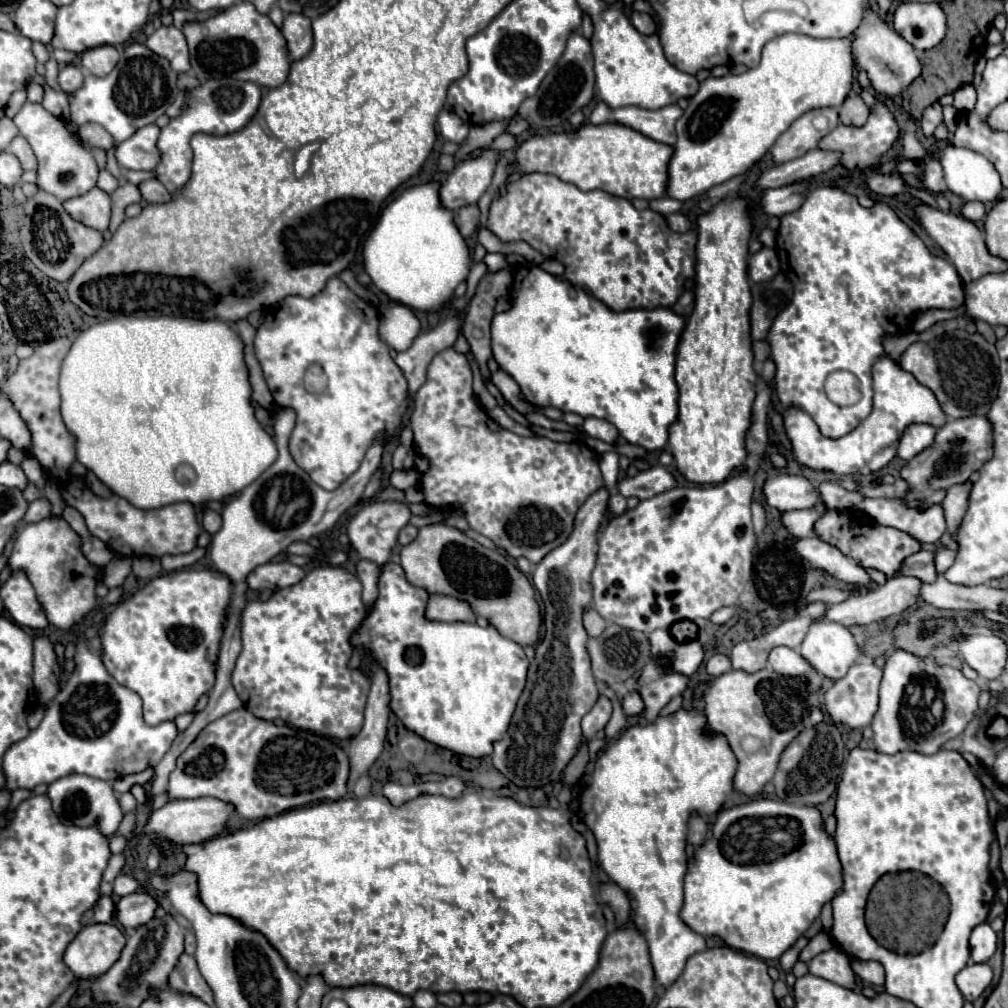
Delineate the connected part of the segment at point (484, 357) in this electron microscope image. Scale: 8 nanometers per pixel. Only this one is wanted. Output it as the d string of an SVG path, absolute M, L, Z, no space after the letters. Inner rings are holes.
M501 269L499 273L485 273L477 285L477 293L469 303L469 311L463 323L463 335L475 353L483 375L487 375L487 361L491 359L491 319L493 307L499 297L509 293L513 283L511 269Z

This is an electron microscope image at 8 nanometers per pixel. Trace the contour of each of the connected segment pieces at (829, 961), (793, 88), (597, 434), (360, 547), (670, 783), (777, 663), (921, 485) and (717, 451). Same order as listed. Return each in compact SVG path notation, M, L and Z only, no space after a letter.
M829 949L809 961L809 971L821 979L833 981L847 989L855 989L855 975L847 955L841 949Z
M787 33L769 41L763 47L761 63L753 69L747 69L741 75L707 77L701 83L699 91L689 99L687 109L675 125L677 143L669 163L667 195L679 201L687 201L715 185L721 185L745 173L771 149L775 139L783 131L787 131L787 127L803 113L823 107L839 107L851 91L853 79L855 65L851 55L851 39L815 39L799 33Z
M587 417L585 423L583 423L583 431L589 437L605 441L605 443L615 443L615 439L619 435L619 431L609 421L603 421L603 419L597 419L597 417Z
M385 501L385 503L369 503L365 507L361 507L355 517L349 521L347 525L347 535L353 543L353 547L357 549L359 557L369 559L373 563L387 563L393 545L397 543L397 535L399 531L409 523L411 519L411 511L409 505L399 503L399 501Z
M679 709L667 717L659 717L655 723L647 723L647 725L631 725L627 727L619 739L615 743L609 743L603 753L597 757L595 761L595 771L593 771L593 779L591 783L581 791L579 795L579 811L577 815L585 821L585 825L593 831L595 839L597 839L597 849L599 849L599 863L603 867L603 871L609 875L609 879L613 879L613 883L617 883L619 887L623 887L623 891L629 895L631 899L631 907L635 911L635 923L637 927L643 931L647 943L649 943L649 951L651 951L651 961L653 961L653 969L655 969L655 977L657 981L663 985L663 987L669 987L681 973L683 973L683 967L685 967L685 961L693 955L693 953L699 953L703 951L707 945L705 945L705 937L695 933L681 917L681 907L683 907L683 879L685 879L685 873L687 873L687 821L693 813L697 815L717 815L719 809L723 807L723 803L727 801L727 797L735 791L733 789L733 777L735 777L735 771L737 771L737 759L735 759L735 753L731 751L729 743L727 743L727 737L721 735L721 733L715 733L715 731L707 731L707 719L705 719L705 713L703 711L697 711L697 709Z
M773 647L769 653L769 667L781 675L787 677L801 677L807 679L809 689L819 689L821 685L821 675L813 671L813 667L793 649L789 647Z
M971 415L967 419L951 419L943 427L937 429L935 443L913 457L901 471L899 477L907 481L909 491L915 493L931 493L939 489L949 489L953 485L965 483L981 465L993 455L993 439L991 439L991 421L987 417Z
M725 199L711 213L699 217L697 243L697 285L695 309L687 321L679 353L675 381L679 387L679 419L669 431L669 447L679 473L691 483L723 483L735 469L747 461L745 435L751 427L751 409L755 401L757 371L753 369L753 351L749 335L751 291L747 277L747 243L751 237L751 219L745 199Z

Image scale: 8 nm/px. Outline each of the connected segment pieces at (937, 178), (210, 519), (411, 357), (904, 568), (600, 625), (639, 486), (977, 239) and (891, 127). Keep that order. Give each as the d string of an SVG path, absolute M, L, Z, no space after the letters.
M925 163L925 187L931 189L933 193L945 193L947 191L939 163Z
M207 509L207 511L205 511L205 515L203 515L201 525L203 525L203 529L205 529L205 531L209 531L211 535L215 535L215 533L219 531L219 527L221 527L221 515L219 515L219 513L215 513L213 509Z
M449 315L431 331L421 333L407 351L401 351L395 357L397 367L403 371L403 377L407 379L407 399L411 399L415 391L425 383L427 365L431 363L433 355L455 343L459 327L461 327L459 317Z
M921 549L921 551L909 555L903 561L903 565L901 565L901 569L897 571L895 577L899 577L899 575L909 575L911 577L913 575L913 577L925 581L925 583L933 583L937 579L937 571L935 571L933 559L935 559L935 551Z
M593 607L583 613L583 625L591 637L599 637L605 629L605 621L601 619L601 615Z
M663 465L649 467L647 471L639 471L635 477L625 477L617 483L617 491L623 497L637 499L649 499L671 487L675 487L675 479Z
M917 205L915 207L915 215L919 219L919 223L923 225L923 229L929 233L929 237L951 257L953 265L957 267L957 273L961 275L961 279L965 283L975 281L987 273L1001 273L1007 269L1007 261L993 257L987 247L985 247L985 239L981 235L981 231L975 227L973 221L965 219L963 215L953 215L953 213L943 213L937 207L931 205Z
M877 101L875 107L871 109L871 115L867 119L865 125L861 127L845 127L843 123L839 123L829 135L825 135L819 141L819 149L823 151L837 151L841 153L841 165L849 171L865 171L865 169L873 169L877 167L877 163L881 161L881 157L899 141L899 123L895 121L891 109Z

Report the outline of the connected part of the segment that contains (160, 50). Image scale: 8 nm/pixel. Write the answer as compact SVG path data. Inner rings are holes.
M173 25L169 27L159 27L145 43L153 53L169 59L171 67L177 73L183 73L189 69L189 49L187 49L187 41L185 35L175 29Z

